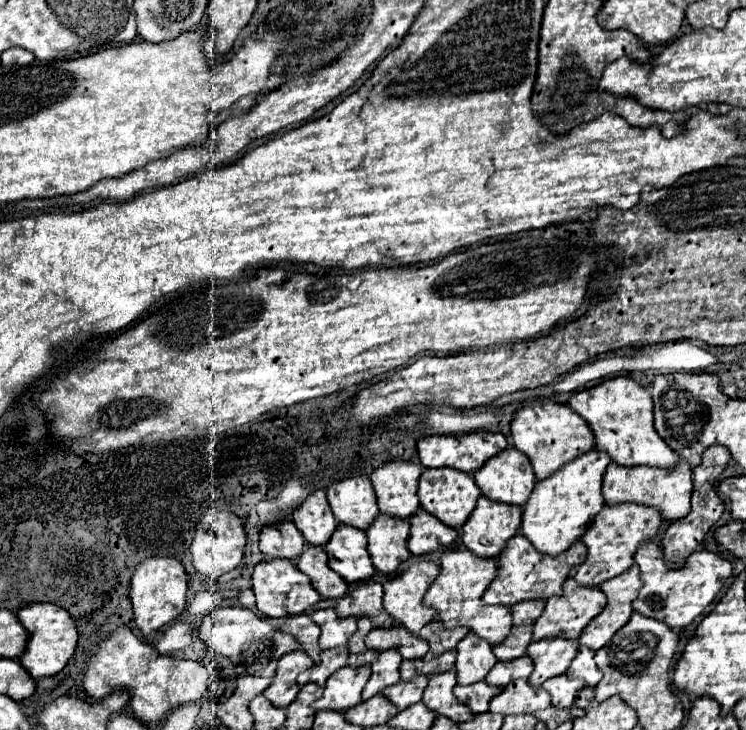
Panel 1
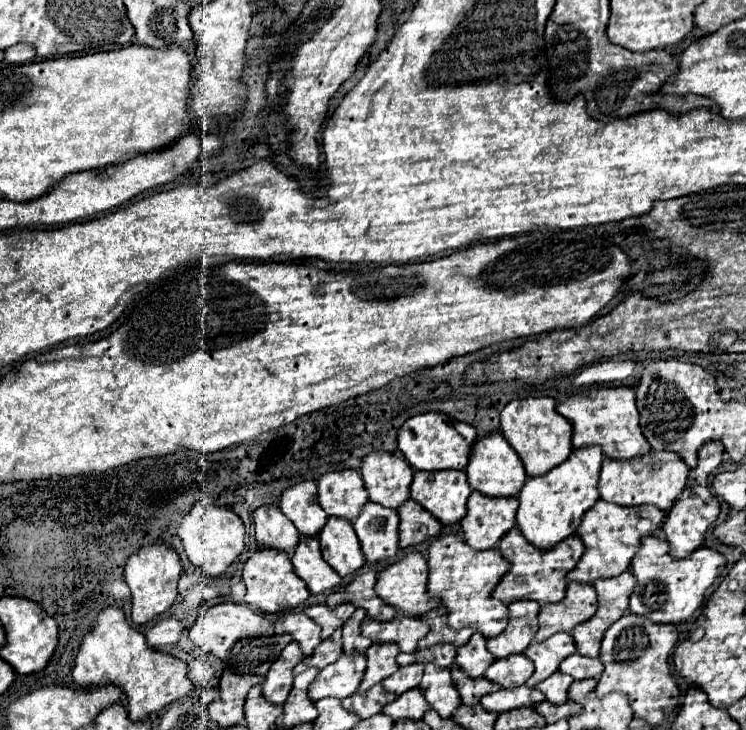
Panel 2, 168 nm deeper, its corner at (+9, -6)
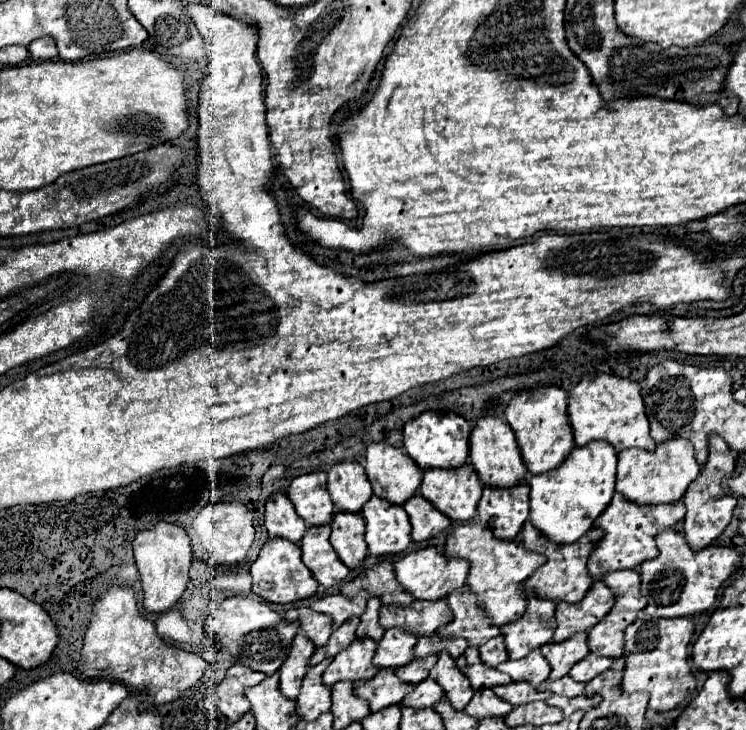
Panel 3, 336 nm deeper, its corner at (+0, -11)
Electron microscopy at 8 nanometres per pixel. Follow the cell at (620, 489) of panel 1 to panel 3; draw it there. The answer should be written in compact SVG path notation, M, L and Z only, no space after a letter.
M667 440L665 444L659 444L653 452L629 448L619 454L615 490L635 504L679 502L685 496L689 484L699 476L699 470L701 468L695 462L693 444L689 444L689 440Z

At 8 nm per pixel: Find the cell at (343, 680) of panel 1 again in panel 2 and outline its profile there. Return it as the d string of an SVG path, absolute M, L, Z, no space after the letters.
M340 655L334 663L318 671L316 679L310 683L310 699L318 701L322 697L344 699L358 691L366 669L366 655Z

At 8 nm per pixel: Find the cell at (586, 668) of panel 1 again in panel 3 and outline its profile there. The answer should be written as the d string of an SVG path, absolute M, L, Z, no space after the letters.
M589 654L589 656L585 656L585 660L579 660L579 662L573 666L573 670L569 672L569 676L571 676L573 680L577 680L577 682L589 682L589 680L593 680L597 674L609 670L611 664L613 664L613 660L609 660L609 658L605 658L605 656L593 656L593 654Z

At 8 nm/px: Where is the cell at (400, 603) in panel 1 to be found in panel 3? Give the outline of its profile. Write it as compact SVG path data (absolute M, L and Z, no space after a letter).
M435 546L413 550L395 562L395 576L397 582L403 586L403 590L411 594L415 600L429 600L429 602L443 600L447 598L447 594L459 590L465 584L467 572L469 566L465 564L465 560L445 560L445 556L439 554Z

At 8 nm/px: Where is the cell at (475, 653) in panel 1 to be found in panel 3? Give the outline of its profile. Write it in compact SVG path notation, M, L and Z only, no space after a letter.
M495 636L491 638L487 644L483 644L479 648L479 656L481 656L481 662L489 668L495 668L497 664L505 662L505 644L501 644L501 636Z

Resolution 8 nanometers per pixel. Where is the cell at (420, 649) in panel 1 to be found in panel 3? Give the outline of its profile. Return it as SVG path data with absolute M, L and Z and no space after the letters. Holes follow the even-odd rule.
M443 600L441 604L409 604L409 608L381 608L381 616L379 616L379 626L389 630L389 626L401 624L405 632L421 638L421 636L433 636L437 632L437 628L449 624L453 618L447 602ZM401 614L401 620L393 622L389 620L389 616Z

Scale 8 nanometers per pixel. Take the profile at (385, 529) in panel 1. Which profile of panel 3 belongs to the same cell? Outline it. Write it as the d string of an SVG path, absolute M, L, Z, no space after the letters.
M373 496L361 514L367 526L365 540L371 556L395 556L411 546L411 524L403 508L385 504L385 500L377 500L377 496Z

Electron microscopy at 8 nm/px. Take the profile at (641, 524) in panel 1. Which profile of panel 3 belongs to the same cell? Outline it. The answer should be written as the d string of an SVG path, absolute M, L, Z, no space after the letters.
M615 494L611 504L593 524L593 528L603 530L603 538L597 542L597 546L593 548L589 562L587 562L587 570L589 570L591 578L601 580L607 572L623 570L623 568L633 570L641 562L655 558L659 554L659 550L655 546L655 536L665 528L677 526L683 520L683 516L685 516L683 502L659 504L659 506L657 504L655 506L637 506L637 504L629 504L629 500Z

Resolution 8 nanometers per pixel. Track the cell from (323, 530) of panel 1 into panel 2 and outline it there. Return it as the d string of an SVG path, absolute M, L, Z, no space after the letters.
M302 481L284 489L280 497L280 509L304 537L318 535L328 521L328 515L320 511L320 503L316 503L314 481Z

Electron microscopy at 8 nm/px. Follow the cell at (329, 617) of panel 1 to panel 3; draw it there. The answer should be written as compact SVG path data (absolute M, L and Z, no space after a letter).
M361 592L361 596L355 596L353 600L345 600L341 594L335 594L335 596L327 596L311 604L313 610L323 612L333 618L333 630L337 630L349 618L361 616L365 612L365 606L367 606L365 592Z

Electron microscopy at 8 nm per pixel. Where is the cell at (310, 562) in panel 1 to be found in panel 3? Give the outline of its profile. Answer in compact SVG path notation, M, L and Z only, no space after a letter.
M309 528L301 540L303 564L325 588L337 586L351 574L351 570L333 552L333 546L329 544L329 534L331 528Z

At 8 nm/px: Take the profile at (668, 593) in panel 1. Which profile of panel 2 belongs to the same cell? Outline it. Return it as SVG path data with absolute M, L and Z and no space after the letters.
M648 535L630 563L630 573L636 577L636 587L630 597L630 611L648 617L656 623L682 623L704 601L704 593L726 567L726 557L710 547L698 547L696 553L684 559L668 555L668 543L662 537Z

